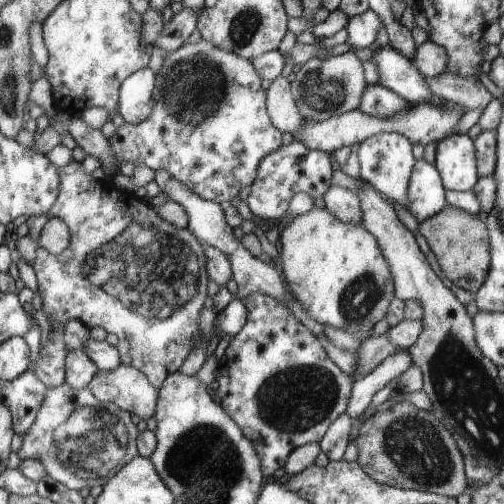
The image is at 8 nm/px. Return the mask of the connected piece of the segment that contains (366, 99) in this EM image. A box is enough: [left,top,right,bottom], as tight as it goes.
[357,83,410,118]

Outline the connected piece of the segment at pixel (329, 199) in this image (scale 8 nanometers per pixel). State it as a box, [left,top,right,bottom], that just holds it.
[323,185,363,224]

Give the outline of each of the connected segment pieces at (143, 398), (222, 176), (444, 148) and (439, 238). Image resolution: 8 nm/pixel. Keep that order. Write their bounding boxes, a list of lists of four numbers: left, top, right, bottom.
[[87,362,158,419],[109,39,284,204],[434,133,480,191],[418,205,491,294]]

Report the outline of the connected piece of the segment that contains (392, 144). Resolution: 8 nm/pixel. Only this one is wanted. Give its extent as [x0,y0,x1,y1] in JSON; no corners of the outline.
[358,132,416,208]

